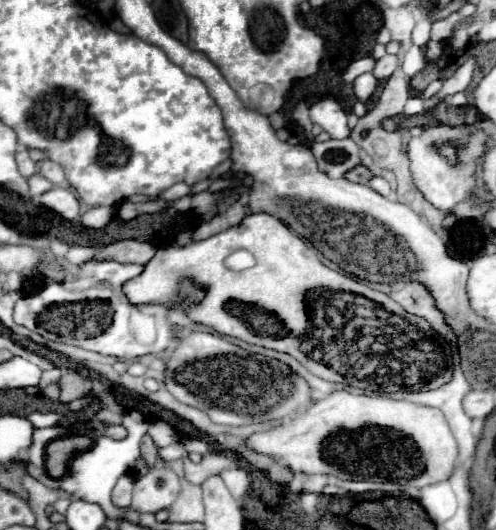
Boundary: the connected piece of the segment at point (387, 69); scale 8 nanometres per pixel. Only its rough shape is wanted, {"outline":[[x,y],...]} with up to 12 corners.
{"outline":[[385,55],[377,61],[373,75],[389,79],[397,63],[397,55]]}

